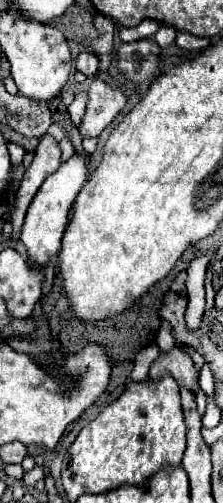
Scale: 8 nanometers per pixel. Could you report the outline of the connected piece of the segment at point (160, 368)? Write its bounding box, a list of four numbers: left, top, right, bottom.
[149,346,199,394]

